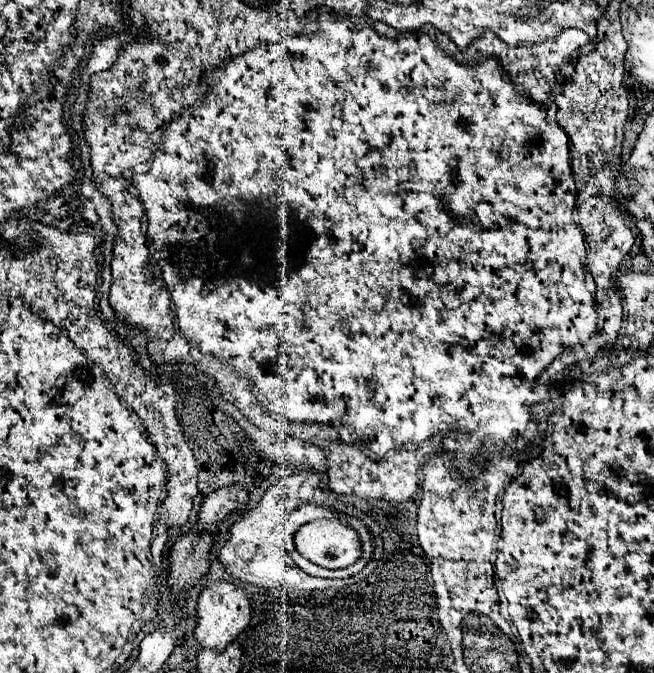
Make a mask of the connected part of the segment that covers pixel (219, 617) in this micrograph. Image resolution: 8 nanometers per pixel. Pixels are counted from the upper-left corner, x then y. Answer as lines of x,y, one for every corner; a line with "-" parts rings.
217,580
213,584
207,584
203,592
199,594
199,604
197,604
197,628
195,628
195,638
201,646
207,648
217,648
223,650
231,640
241,634
251,620
251,604
243,588
239,588
233,582
227,580

